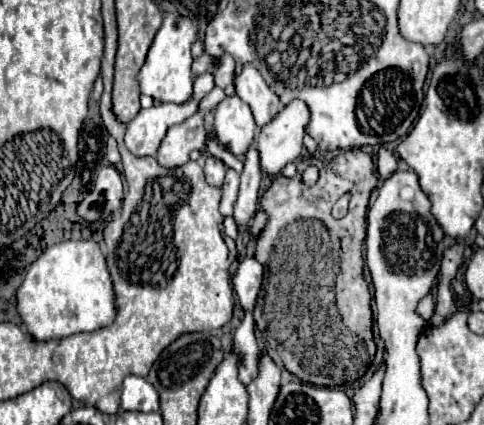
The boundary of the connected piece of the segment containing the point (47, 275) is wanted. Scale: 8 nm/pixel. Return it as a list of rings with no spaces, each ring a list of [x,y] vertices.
[[[66,240],[46,248],[40,254],[40,258],[30,266],[22,286],[18,288],[16,300],[20,318],[36,340],[54,340],[78,332],[92,332],[112,324],[112,320],[116,318],[116,296],[112,278],[106,266],[106,258],[100,250],[100,244],[94,240]]]

